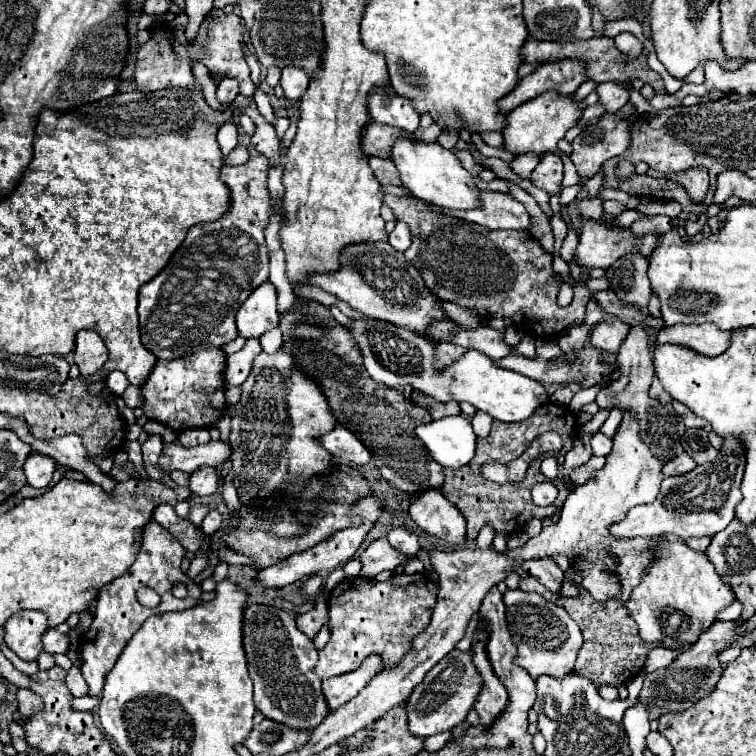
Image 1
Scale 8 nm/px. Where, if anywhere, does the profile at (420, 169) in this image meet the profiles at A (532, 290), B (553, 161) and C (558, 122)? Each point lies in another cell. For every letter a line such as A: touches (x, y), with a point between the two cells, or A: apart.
A: touches (417, 198)
B: apart
C: apart

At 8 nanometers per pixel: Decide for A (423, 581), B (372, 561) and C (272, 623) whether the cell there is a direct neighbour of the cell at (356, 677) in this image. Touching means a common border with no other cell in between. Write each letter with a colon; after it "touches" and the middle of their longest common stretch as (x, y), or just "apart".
A: touches (358, 667)
B: apart
C: touches (324, 697)

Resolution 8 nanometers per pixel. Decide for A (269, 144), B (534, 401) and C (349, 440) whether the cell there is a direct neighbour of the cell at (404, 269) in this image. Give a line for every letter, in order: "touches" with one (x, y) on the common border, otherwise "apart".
A: apart
B: touches (395, 324)
C: apart

